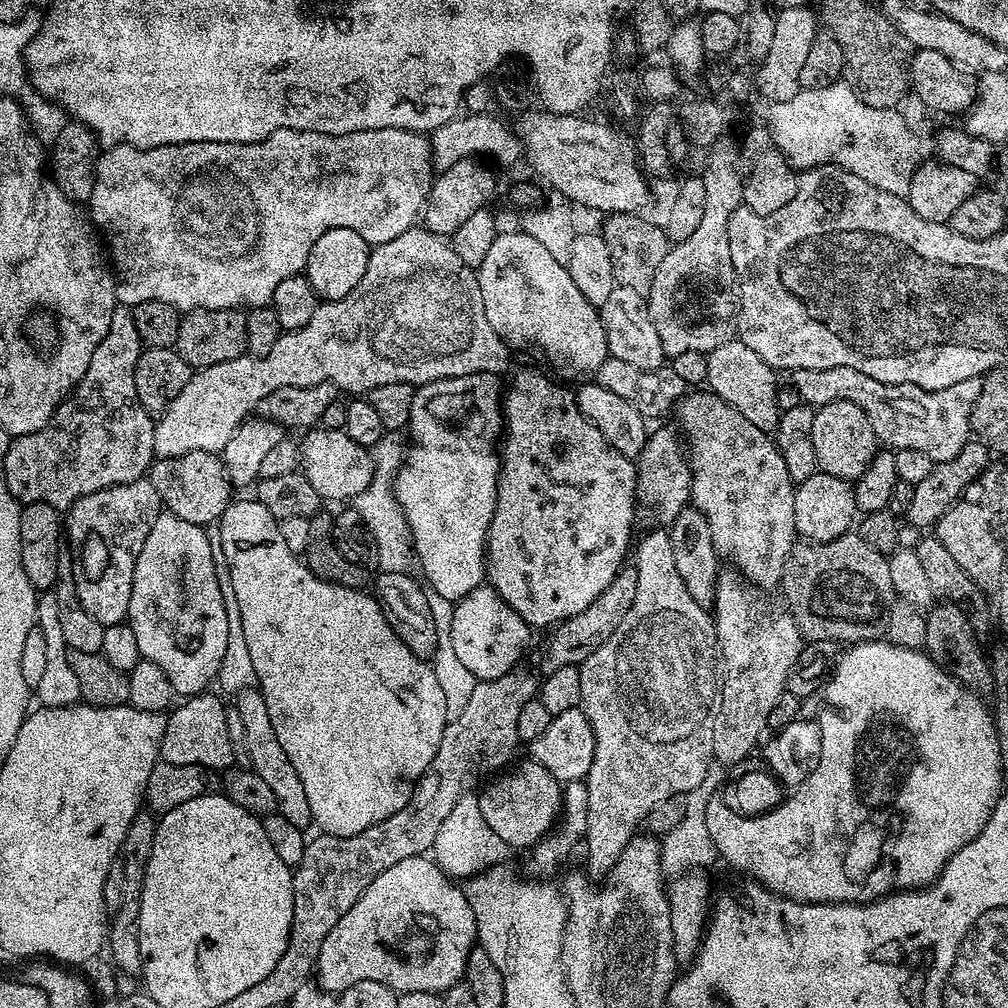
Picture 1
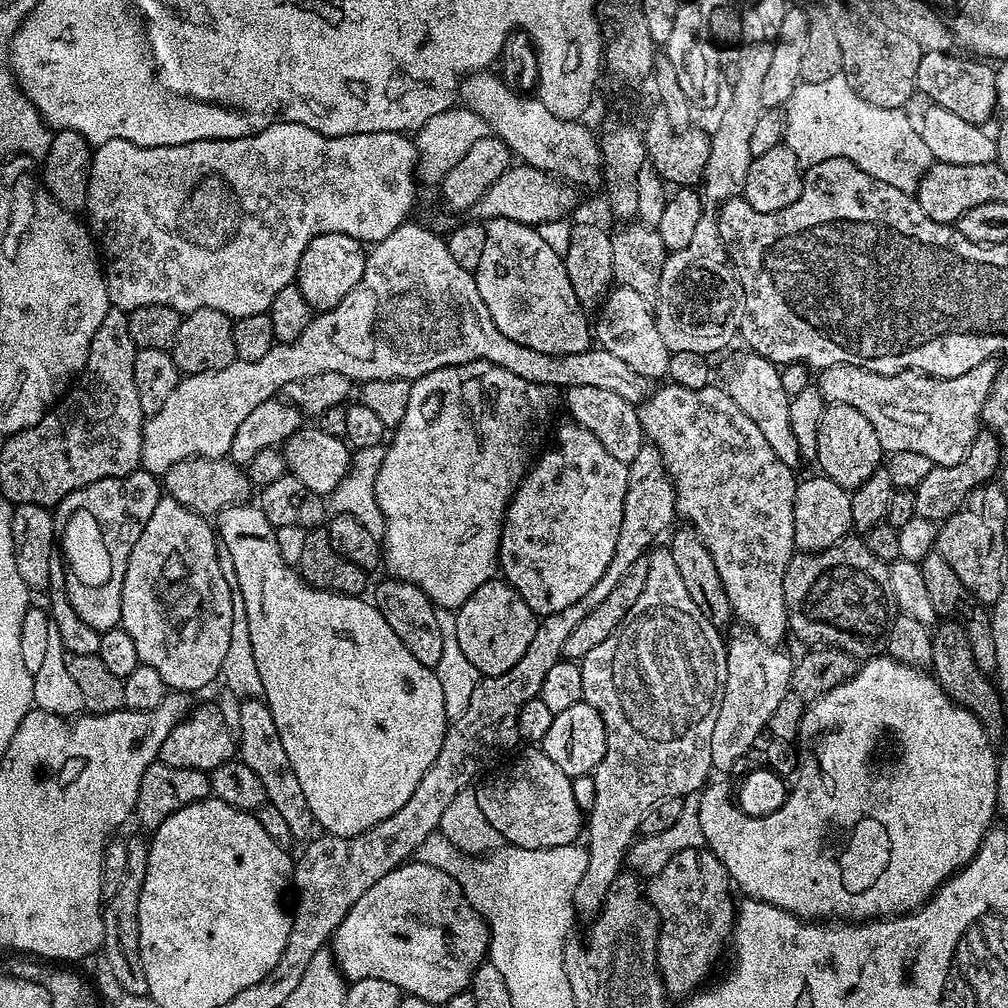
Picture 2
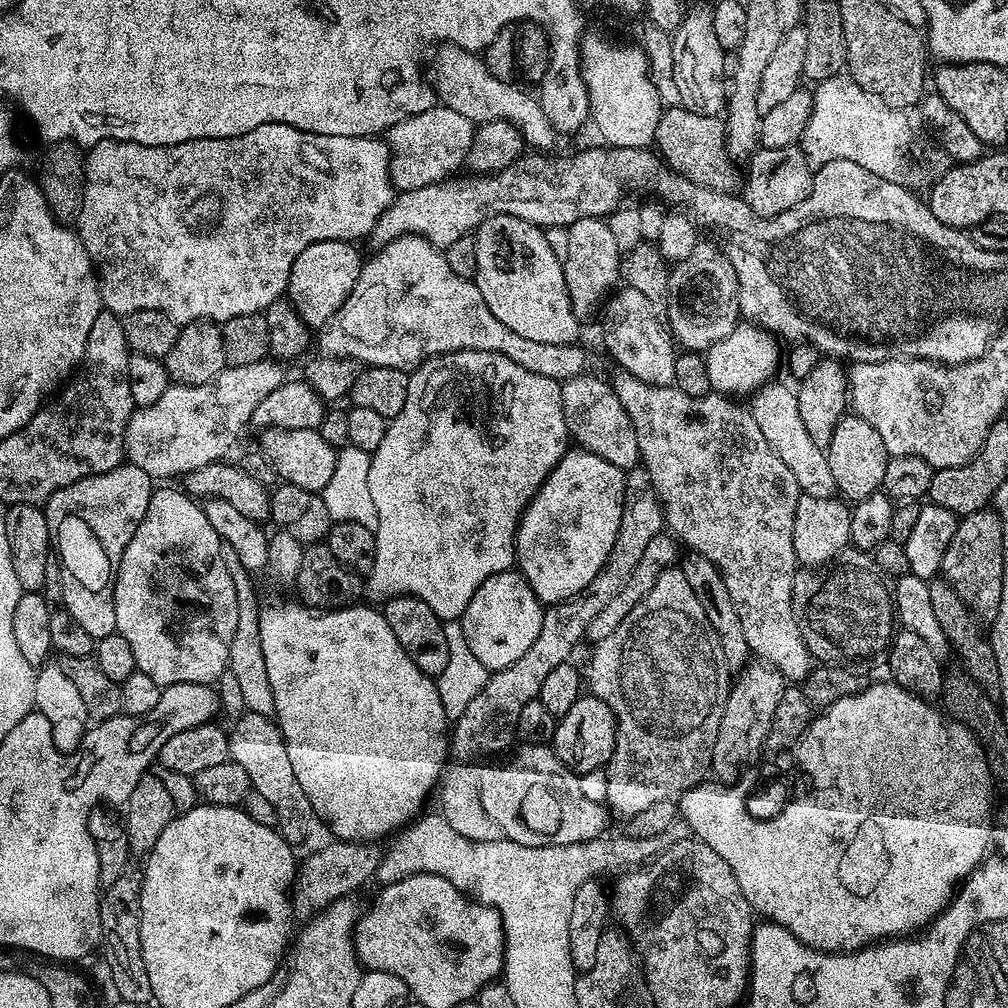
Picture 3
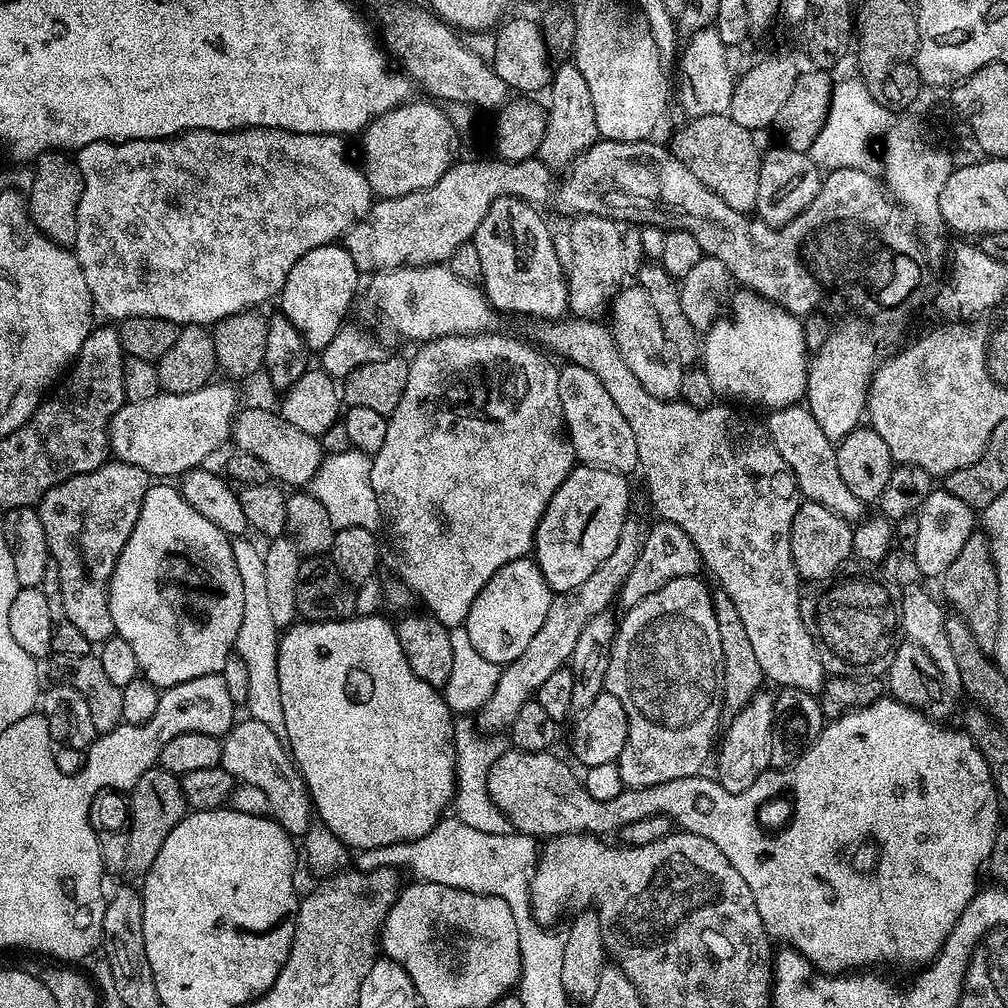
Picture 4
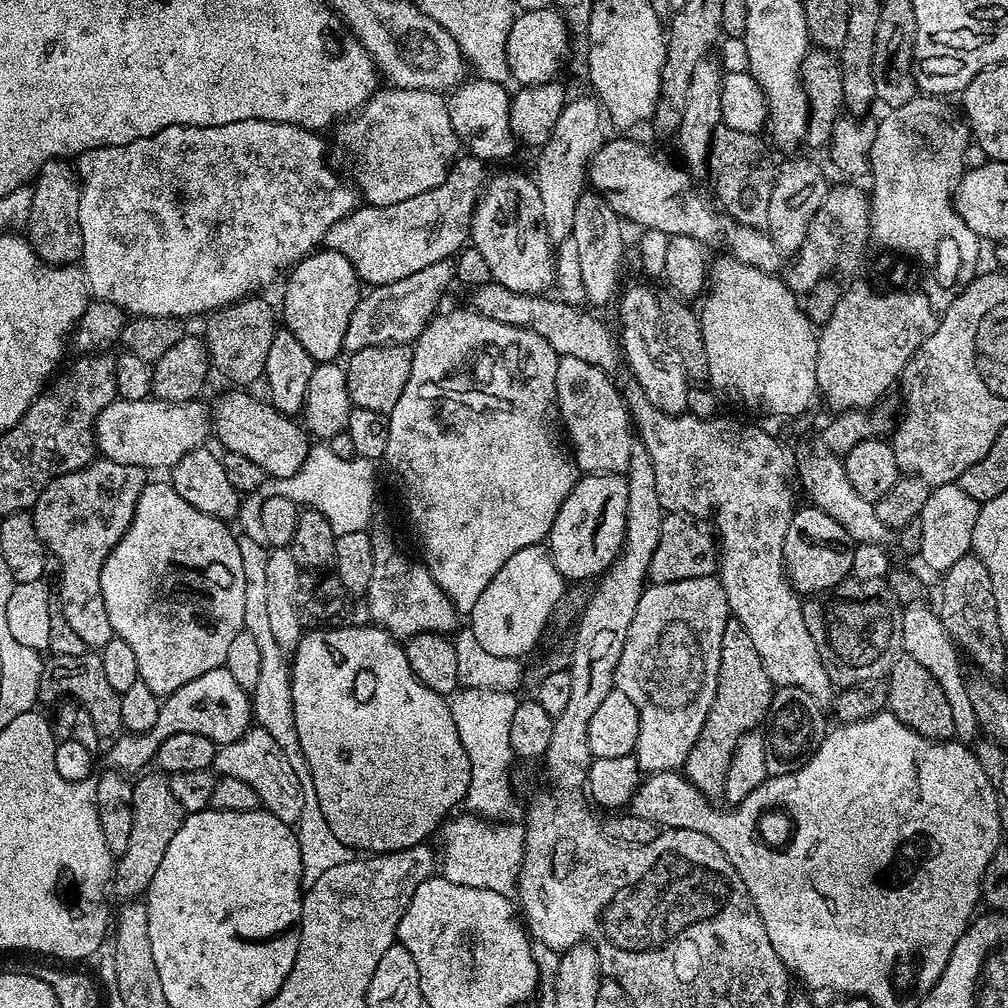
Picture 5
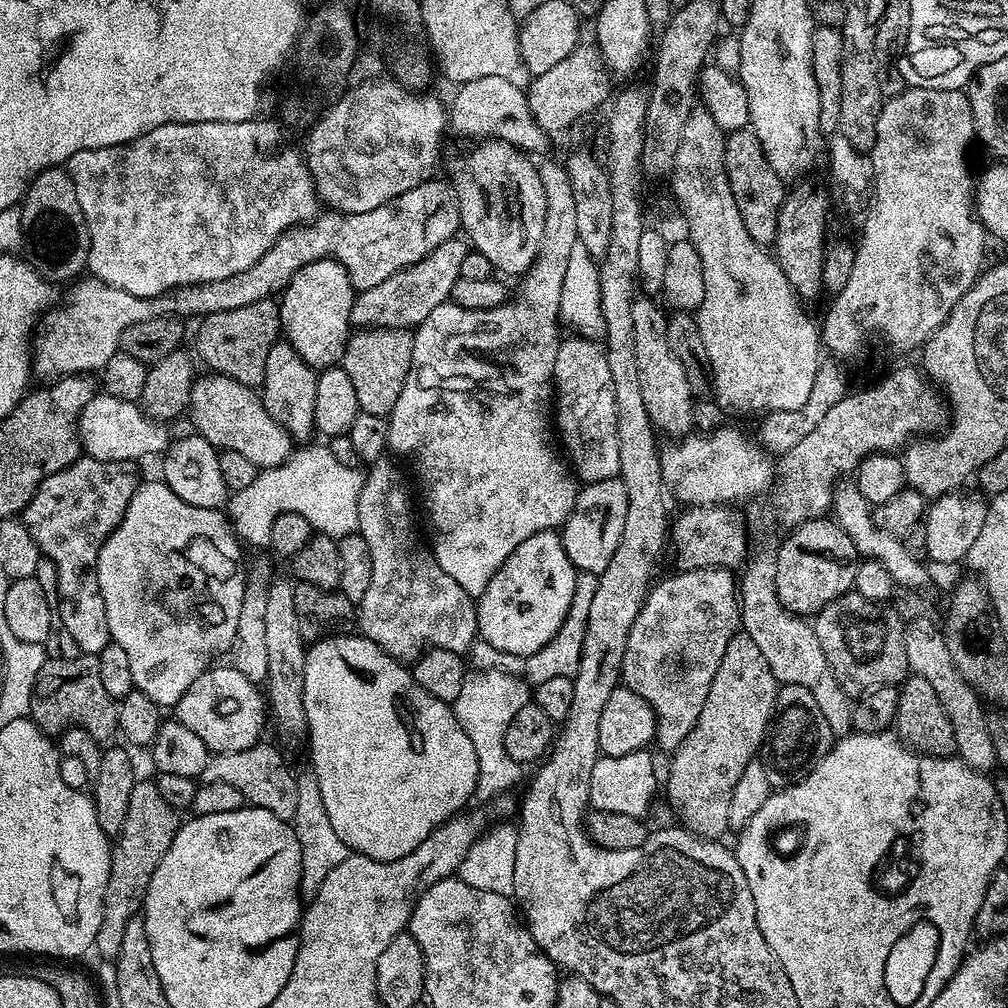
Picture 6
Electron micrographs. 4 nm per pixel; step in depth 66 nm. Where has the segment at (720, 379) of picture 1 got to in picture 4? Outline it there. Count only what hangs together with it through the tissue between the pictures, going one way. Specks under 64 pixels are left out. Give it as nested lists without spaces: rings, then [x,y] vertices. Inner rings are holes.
[[[792,404],[788,408],[777,408],[767,413],[766,431],[774,442],[778,454],[782,454],[782,462],[790,466],[796,479],[799,495],[805,501],[826,506],[826,510],[834,510],[844,520],[856,522],[865,515],[865,501],[854,498],[853,492],[842,482],[842,474],[838,474],[838,458],[836,444],[822,434],[822,428],[807,407]]]

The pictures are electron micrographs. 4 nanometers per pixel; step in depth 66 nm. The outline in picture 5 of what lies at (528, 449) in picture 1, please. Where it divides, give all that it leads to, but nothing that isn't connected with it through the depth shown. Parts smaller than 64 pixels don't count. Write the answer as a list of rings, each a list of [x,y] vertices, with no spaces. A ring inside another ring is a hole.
[[[587,474],[581,475],[577,479],[576,484],[570,490],[570,494],[566,494],[566,500],[562,502],[562,506],[558,510],[558,514],[554,518],[554,522],[550,526],[548,531],[548,538],[546,541],[546,547],[548,553],[552,555],[552,561],[558,571],[563,574],[565,581],[568,582],[584,582],[580,580],[588,580],[593,578],[599,578],[607,572],[609,566],[616,561],[616,556],[620,553],[620,547],[624,544],[624,531],[626,530],[626,494],[628,493],[628,481],[623,475],[615,476],[614,474],[602,474],[601,476],[590,476]]]

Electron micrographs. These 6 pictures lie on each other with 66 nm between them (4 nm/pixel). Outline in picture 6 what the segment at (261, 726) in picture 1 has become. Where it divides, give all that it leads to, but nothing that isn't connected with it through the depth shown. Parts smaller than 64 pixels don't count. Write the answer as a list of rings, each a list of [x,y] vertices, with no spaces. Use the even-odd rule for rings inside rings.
[[[261,742],[246,750],[222,752],[209,759],[203,779],[207,782],[226,782],[244,795],[251,807],[270,810],[278,818],[292,822],[298,809],[298,786],[293,769],[288,769],[284,756],[272,744]]]

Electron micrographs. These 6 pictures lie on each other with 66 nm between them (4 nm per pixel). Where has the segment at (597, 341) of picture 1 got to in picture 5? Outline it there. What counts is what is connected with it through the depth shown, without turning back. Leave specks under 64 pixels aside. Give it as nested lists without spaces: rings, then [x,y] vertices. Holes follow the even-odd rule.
[[[500,172],[485,183],[472,215],[471,247],[482,253],[490,266],[490,274],[495,283],[506,286],[506,290],[525,292],[527,296],[547,293],[554,284],[554,245],[546,234],[542,218],[542,198],[538,198],[538,186],[531,175],[522,176],[518,172]]]

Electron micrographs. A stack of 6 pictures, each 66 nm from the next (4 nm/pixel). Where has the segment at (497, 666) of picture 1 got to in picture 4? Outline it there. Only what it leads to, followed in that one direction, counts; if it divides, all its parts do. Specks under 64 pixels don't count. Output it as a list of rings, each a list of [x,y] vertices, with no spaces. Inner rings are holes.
[[[535,559],[506,562],[506,566],[502,566],[502,570],[498,570],[498,574],[482,586],[478,598],[474,598],[470,606],[470,614],[466,614],[463,626],[471,646],[490,663],[509,664],[518,658],[518,654],[522,654],[522,650],[526,650],[530,638],[538,634],[546,618],[546,610],[550,610],[553,595]]]

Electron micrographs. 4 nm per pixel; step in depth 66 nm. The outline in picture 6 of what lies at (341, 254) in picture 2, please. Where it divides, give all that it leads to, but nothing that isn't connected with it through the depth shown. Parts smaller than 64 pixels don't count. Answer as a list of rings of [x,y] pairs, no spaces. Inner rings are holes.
[[[333,260],[310,262],[290,278],[278,300],[282,336],[311,368],[335,368],[343,361],[357,295],[344,267]]]

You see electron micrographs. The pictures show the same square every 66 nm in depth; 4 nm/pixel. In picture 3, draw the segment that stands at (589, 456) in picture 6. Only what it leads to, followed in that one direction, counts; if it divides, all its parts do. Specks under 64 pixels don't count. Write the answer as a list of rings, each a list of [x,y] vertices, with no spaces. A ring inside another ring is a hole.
[[[575,376],[561,383],[562,410],[566,414],[569,437],[579,447],[598,454],[598,458],[606,458],[606,462],[614,466],[625,470],[637,467],[640,451],[630,414],[626,414],[622,402],[618,402],[618,394],[614,394],[611,383],[607,379],[598,380],[595,376]]]

